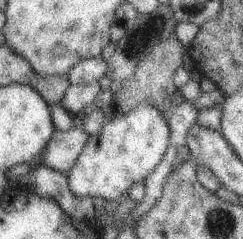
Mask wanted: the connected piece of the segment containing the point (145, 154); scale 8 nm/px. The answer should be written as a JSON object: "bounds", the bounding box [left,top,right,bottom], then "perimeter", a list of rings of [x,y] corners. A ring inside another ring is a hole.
{"bounds":[68,101,170,200],"perimeter":[[[142,101],[130,113],[107,121],[100,133],[89,137],[68,174],[70,191],[76,197],[124,200],[131,187],[145,181],[166,157],[170,134],[168,119],[154,105]]]}

